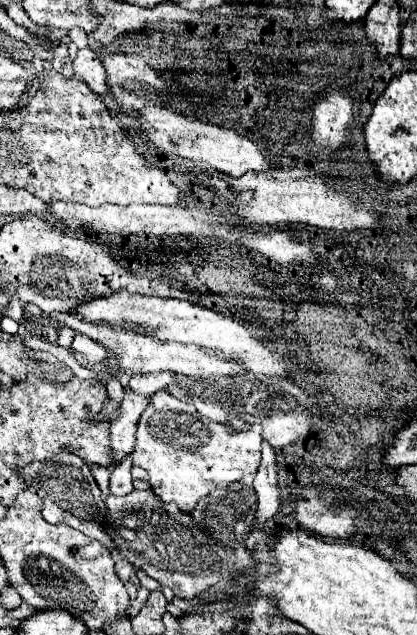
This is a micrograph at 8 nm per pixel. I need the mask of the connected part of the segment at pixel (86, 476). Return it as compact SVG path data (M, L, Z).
M65 448L65 452L61 452L53 460L31 462L31 464L25 464L23 468L17 468L17 472L23 478L23 482L27 484L27 488L41 498L41 502L43 502L41 516L49 524L67 524L67 526L83 532L85 536L99 540L103 546L107 546L111 550L117 576L125 584L129 600L133 602L139 592L139 578L135 576L135 568L117 552L109 534L105 534L105 530L101 528L101 520L105 518L105 502L103 502L101 490L89 470L89 466L79 456L73 456L73 452L69 452L69 448Z

